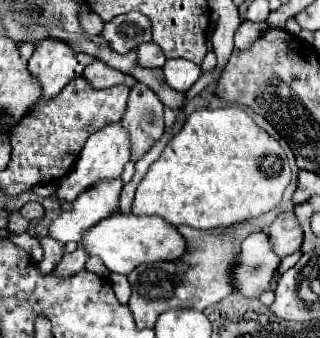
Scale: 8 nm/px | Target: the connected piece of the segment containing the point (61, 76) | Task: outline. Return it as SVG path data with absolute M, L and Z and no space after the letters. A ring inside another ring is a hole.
M48 39L34 49L28 61L28 69L38 77L42 85L42 99L50 99L56 97L70 83L70 79L82 75L90 61L90 55L68 49L64 41Z

